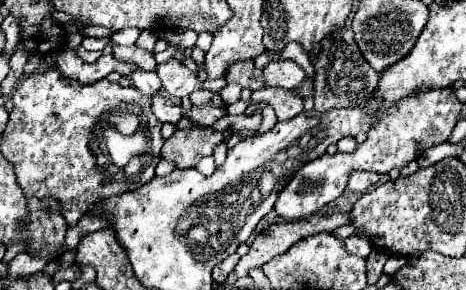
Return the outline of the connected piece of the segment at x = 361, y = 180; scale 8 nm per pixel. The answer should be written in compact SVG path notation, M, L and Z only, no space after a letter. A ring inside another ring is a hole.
M351 171L347 187L355 193L365 193L369 187L373 187L379 181L377 173L367 173L367 171Z

